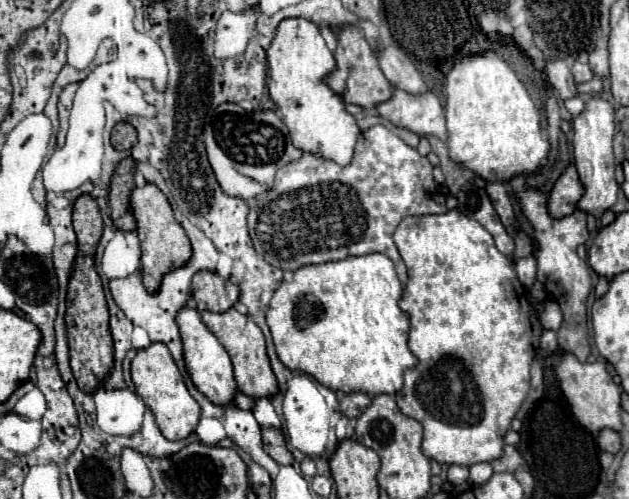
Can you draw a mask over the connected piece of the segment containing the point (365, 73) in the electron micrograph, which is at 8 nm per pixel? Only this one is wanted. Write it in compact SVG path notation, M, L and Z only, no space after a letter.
M345 27L337 31L337 51L335 51L337 67L329 75L327 83L329 87L339 93L347 103L355 103L361 107L377 107L379 103L385 103L393 95L393 85L385 79L381 67L377 65L377 57L373 55L373 49L365 41L363 33L357 27Z

